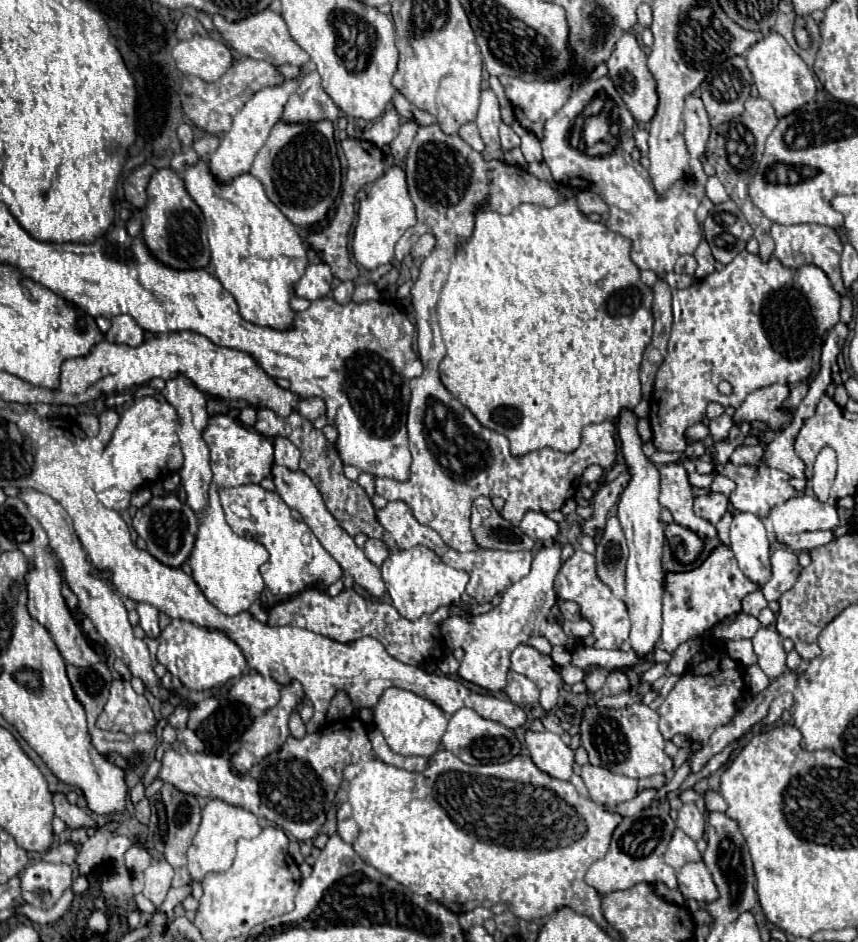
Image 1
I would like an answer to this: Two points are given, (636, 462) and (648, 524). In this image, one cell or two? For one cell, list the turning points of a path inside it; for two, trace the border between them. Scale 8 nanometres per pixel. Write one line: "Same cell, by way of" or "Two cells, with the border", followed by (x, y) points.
Same cell, by way of (642, 493)

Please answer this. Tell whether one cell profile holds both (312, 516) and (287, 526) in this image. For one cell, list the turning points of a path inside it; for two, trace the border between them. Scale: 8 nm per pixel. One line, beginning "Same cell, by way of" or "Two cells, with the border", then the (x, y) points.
Two cells, with the border (302, 521), (309, 526), (311, 532), (321, 543), (321, 546), (337, 561), (337, 564), (341, 566), (346, 576)

